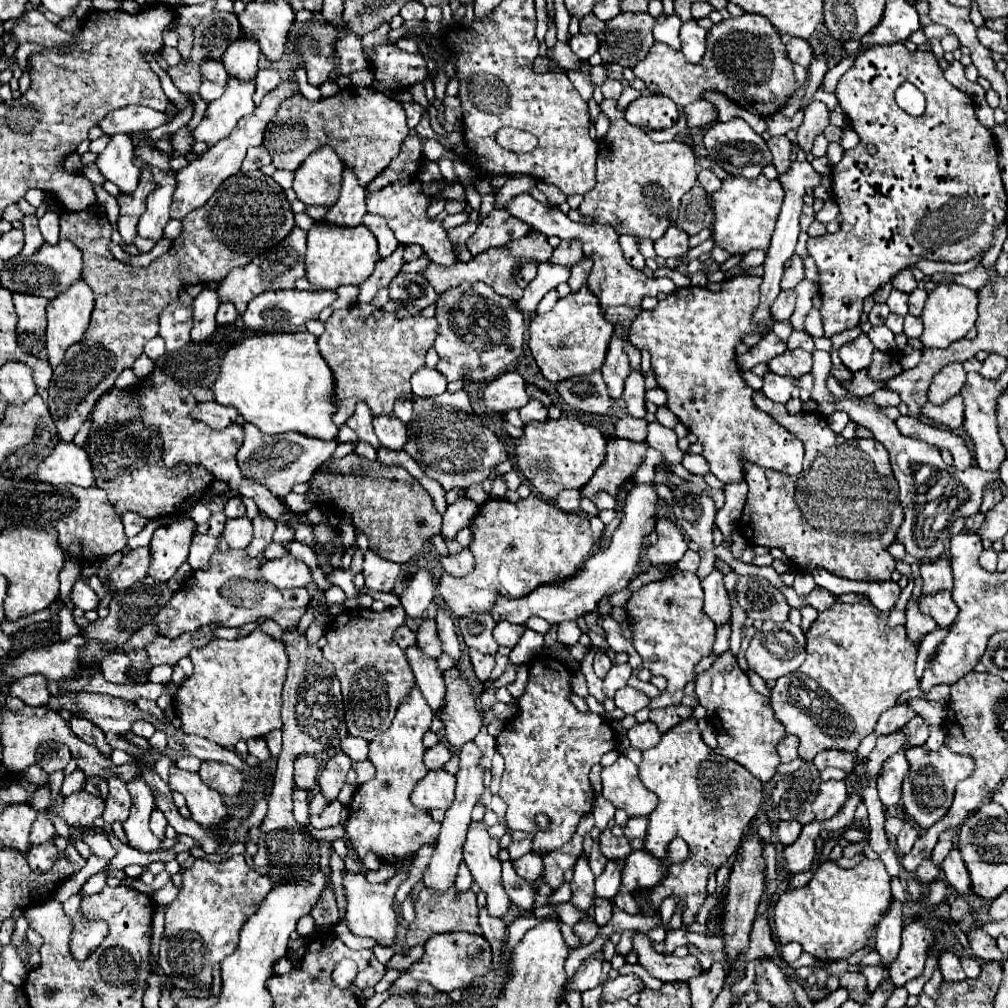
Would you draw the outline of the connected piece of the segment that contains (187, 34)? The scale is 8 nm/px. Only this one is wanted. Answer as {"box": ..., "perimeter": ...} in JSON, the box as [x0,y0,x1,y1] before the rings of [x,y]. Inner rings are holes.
{"box":[177,26,193,62],"perimeter":[[[179,26],[178,33],[179,41],[177,49],[181,54],[183,62],[187,62],[193,47],[193,29],[188,26]]]}

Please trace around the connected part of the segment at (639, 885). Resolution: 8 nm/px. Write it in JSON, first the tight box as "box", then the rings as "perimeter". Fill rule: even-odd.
{"box":[618,851,666,893],"perimeter":[[[634,851],[624,861],[622,885],[618,893],[642,893],[646,887],[658,883],[658,879],[666,873],[666,865],[658,863],[658,859],[650,859],[646,851]]]}

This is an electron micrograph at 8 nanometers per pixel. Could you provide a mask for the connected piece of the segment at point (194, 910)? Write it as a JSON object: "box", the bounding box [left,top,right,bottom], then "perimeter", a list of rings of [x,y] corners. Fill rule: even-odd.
{"box":[158,855,272,989],"perimeter":[[[234,855],[224,863],[196,859],[182,877],[182,891],[166,907],[158,965],[178,989],[194,989],[196,983],[210,983],[212,967],[234,953],[242,923],[258,911],[262,899],[270,893],[272,881],[268,875],[256,873],[244,855]]]}

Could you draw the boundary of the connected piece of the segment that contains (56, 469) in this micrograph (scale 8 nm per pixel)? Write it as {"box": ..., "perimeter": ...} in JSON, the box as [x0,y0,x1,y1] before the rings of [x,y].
{"box":[28,443,94,487],"perimeter":[[[58,443],[54,451],[38,465],[38,471],[28,477],[32,483],[50,483],[50,485],[78,485],[92,487],[94,473],[88,459],[88,453],[74,443]]]}

